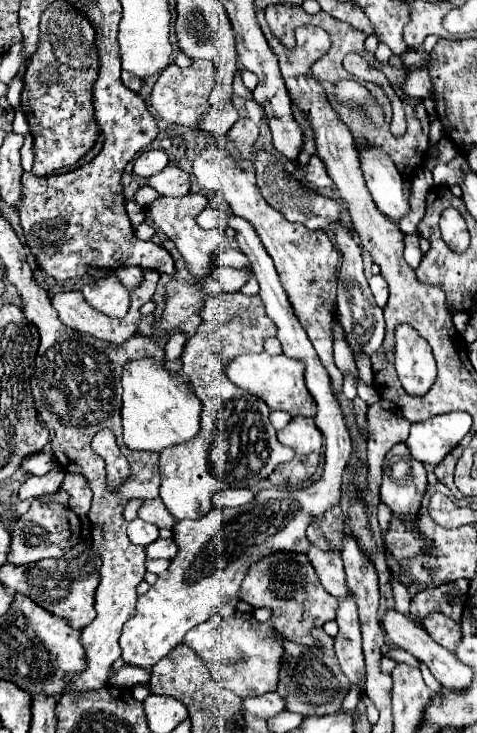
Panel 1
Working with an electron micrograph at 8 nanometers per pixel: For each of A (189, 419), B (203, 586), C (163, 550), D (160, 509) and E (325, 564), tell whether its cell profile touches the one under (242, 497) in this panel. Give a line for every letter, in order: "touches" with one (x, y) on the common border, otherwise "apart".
A: apart
B: touches (236, 506)
C: apart
D: apart
E: apart

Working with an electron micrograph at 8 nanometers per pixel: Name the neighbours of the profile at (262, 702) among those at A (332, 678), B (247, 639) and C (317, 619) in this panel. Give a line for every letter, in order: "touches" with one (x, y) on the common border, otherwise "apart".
A: touches (283, 698)
B: touches (260, 694)
C: apart

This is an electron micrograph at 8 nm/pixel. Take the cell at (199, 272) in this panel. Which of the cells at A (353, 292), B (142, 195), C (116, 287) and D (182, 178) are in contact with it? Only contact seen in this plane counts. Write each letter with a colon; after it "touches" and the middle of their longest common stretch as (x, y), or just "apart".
A: apart
B: touches (153, 201)
C: apart
D: touches (174, 196)

